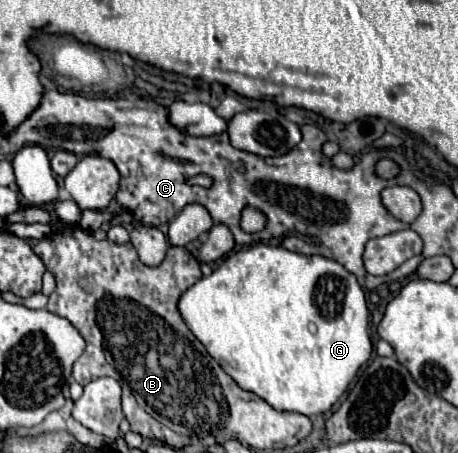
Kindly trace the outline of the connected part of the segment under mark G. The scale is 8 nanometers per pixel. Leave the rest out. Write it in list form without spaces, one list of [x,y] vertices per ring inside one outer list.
[[[258,244],[254,248],[248,250],[238,250],[232,252],[230,256],[226,256],[226,260],[222,260],[222,264],[210,274],[200,278],[194,286],[190,286],[178,300],[178,310],[182,320],[186,320],[186,326],[190,328],[190,332],[204,344],[206,352],[210,352],[210,356],[214,360],[218,360],[218,364],[224,368],[224,372],[228,376],[234,378],[234,382],[248,392],[254,392],[256,396],[260,396],[262,400],[266,400],[274,410],[280,412],[298,412],[304,416],[316,416],[316,414],[324,414],[326,410],[330,410],[338,398],[344,394],[344,390],[348,388],[348,384],[352,382],[352,378],[356,376],[358,368],[362,364],[366,364],[372,354],[372,346],[370,346],[370,333],[368,318],[370,311],[366,308],[366,298],[364,292],[360,288],[360,284],[356,282],[356,276],[350,274],[342,264],[324,258],[324,256],[300,256],[296,252],[290,252],[282,246],[268,246],[268,244]]]

